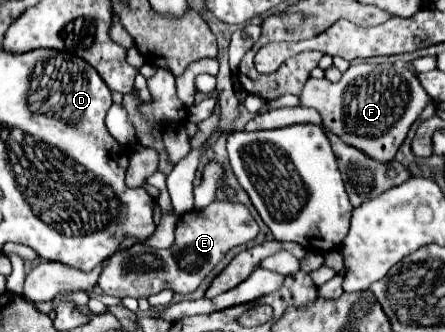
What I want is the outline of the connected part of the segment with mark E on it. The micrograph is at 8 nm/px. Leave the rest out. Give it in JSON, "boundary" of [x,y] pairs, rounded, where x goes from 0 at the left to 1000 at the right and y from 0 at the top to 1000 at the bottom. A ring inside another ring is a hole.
{"boundary":[[[483,602],[474,620],[456,633],[429,633],[402,657],[393,735],[384,747],[353,753],[339,741],[308,735],[245,771],[236,807],[222,825],[218,861],[236,886],[263,898],[281,898],[281,892],[335,898],[339,886],[353,886],[371,861],[389,867],[389,880],[425,886],[483,807],[483,795],[506,771],[515,747],[569,723],[578,699],[582,681],[546,614],[519,602]]]}

